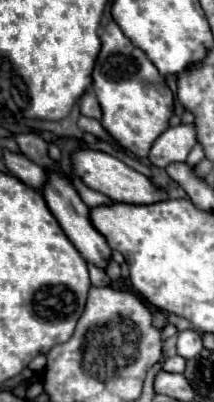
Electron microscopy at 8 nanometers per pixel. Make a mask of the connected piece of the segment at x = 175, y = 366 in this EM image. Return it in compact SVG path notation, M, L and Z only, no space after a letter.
M171 356L163 364L165 372L185 372L185 360L181 356Z

